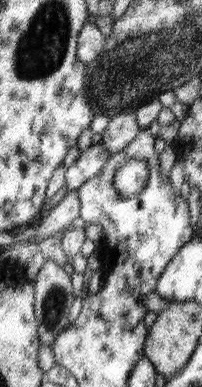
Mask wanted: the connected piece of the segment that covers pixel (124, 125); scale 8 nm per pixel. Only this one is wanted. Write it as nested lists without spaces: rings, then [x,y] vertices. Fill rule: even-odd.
[[[135,113],[119,114],[111,117],[107,128],[102,132],[101,143],[113,154],[125,150],[142,131]]]

